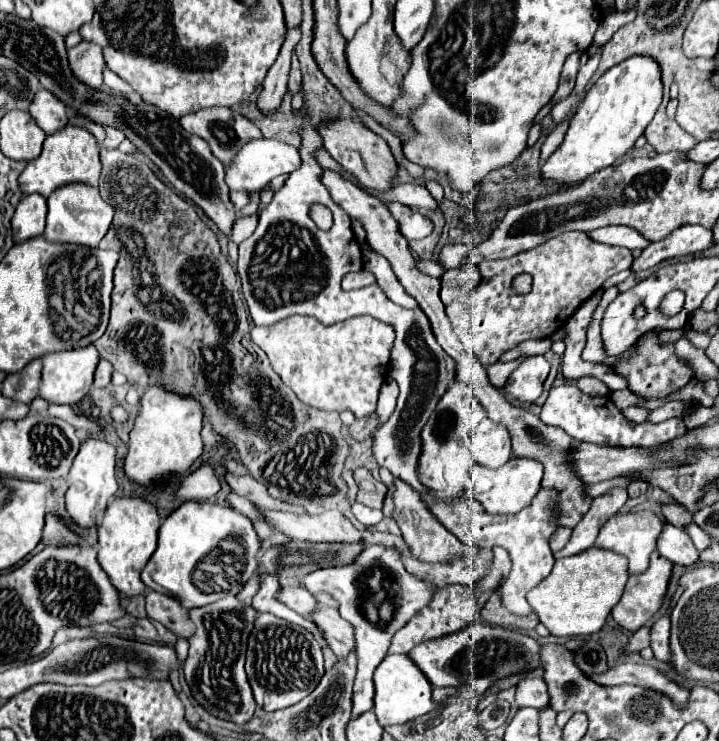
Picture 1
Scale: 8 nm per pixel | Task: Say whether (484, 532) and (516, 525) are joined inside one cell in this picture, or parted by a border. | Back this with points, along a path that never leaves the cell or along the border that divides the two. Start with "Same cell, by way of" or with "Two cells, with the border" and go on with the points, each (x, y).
Same cell, by way of (500, 528)

